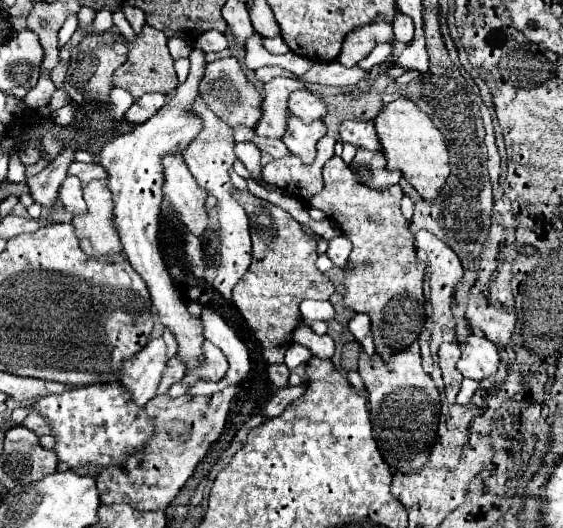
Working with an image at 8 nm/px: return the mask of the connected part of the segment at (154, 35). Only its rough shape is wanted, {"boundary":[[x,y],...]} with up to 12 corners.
{"boundary":[[145,24],[135,40],[117,26],[99,34],[103,44],[123,42],[125,64],[113,86],[135,100],[145,92],[177,88],[167,36]]}

